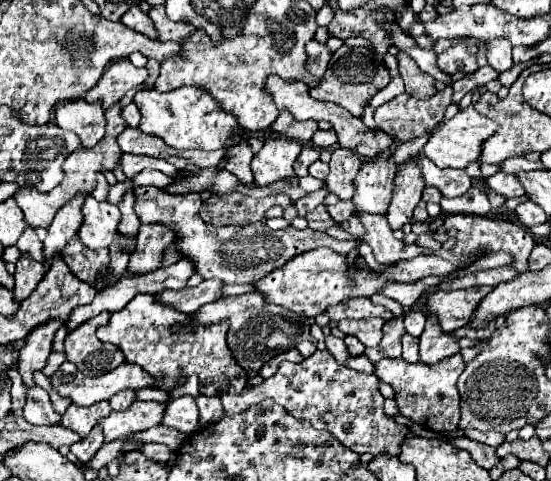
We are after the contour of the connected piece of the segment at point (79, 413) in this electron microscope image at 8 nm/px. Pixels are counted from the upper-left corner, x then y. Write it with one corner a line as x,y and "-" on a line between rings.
99,402
93,404
89,408
79,408
75,404
71,404
67,408
67,412
61,418
61,424
73,432
77,432
81,438
87,438
87,434
91,432
91,428
97,424
99,418
103,418
107,412
111,412
109,402

